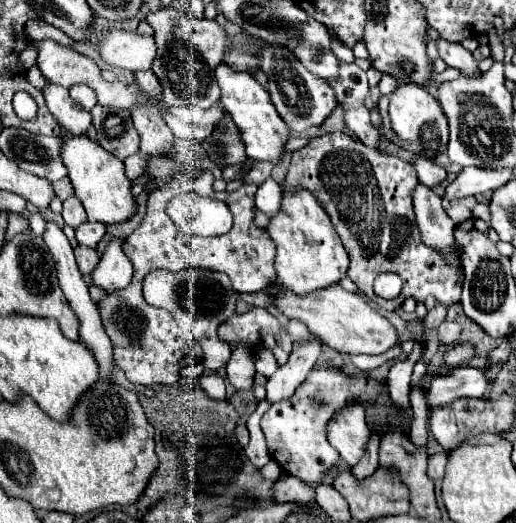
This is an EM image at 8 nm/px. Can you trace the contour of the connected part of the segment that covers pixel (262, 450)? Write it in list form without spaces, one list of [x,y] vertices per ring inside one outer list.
[[[266,399],[260,401],[257,409],[250,415],[247,422],[250,441],[244,448],[244,452],[251,463],[258,468],[262,468],[272,458],[267,449],[265,437],[260,427],[260,420],[271,405]]]

